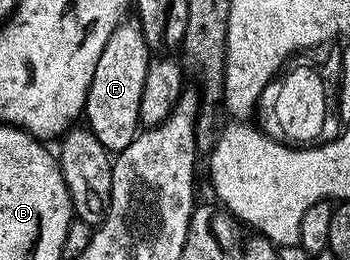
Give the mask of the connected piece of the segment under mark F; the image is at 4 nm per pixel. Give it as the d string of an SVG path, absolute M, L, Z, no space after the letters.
M123 19L108 35L100 59L96 59L96 71L92 75L90 90L86 96L84 121L90 133L104 146L106 152L115 155L132 143L139 132L140 95L144 87L144 75L152 60L142 29L137 20Z

